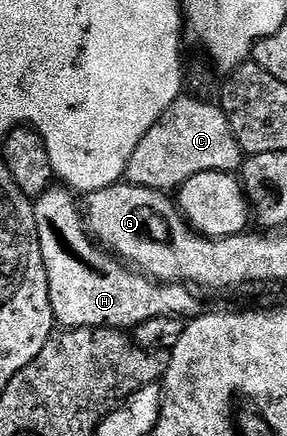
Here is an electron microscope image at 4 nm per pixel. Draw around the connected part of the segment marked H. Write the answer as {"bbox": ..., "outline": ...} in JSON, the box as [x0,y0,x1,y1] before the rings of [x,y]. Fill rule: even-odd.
{"bbox":[34,186,202,330],"outline":[[[51,186],[37,197],[34,200],[34,218],[42,262],[48,275],[52,318],[61,329],[134,330],[142,322],[150,322],[150,318],[195,318],[201,315],[202,307],[196,297],[199,295],[191,287],[161,284],[141,276],[95,243],[84,227],[81,205],[67,187]]]}

